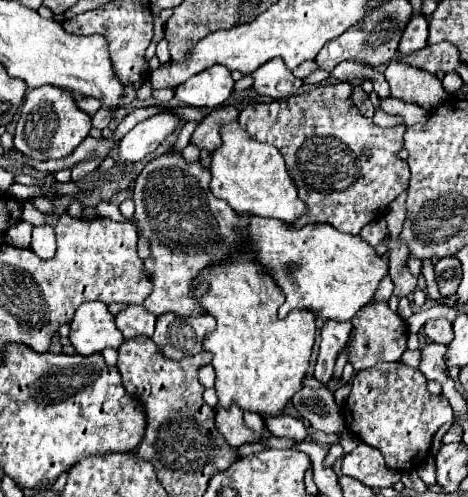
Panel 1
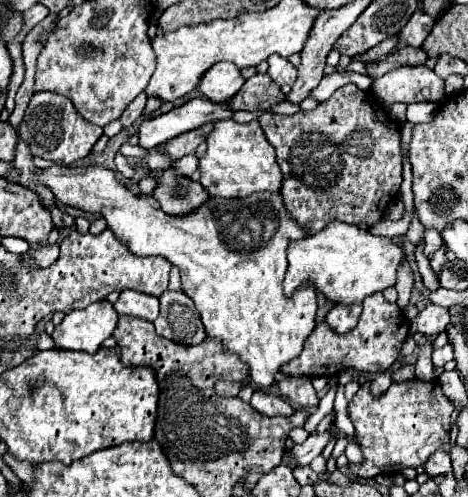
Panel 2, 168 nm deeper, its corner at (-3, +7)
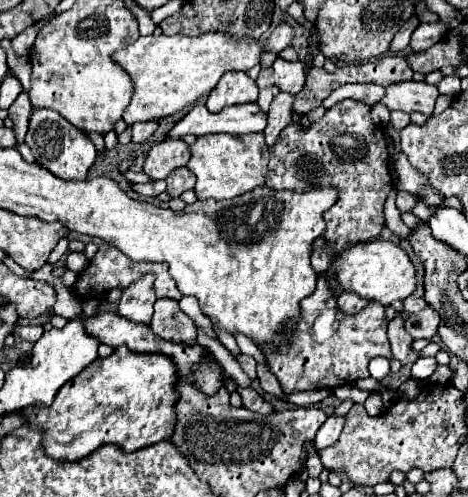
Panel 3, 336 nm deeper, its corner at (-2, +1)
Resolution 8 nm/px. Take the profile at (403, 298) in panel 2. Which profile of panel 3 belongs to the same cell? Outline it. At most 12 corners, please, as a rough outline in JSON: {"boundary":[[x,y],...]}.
{"boundary":[[401,315],[389,327],[389,345],[401,365],[415,363],[419,353],[403,327]]}

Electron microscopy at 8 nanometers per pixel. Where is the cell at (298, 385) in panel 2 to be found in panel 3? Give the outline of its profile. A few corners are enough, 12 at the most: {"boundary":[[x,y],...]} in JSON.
{"boundary":[[257,363],[257,377],[263,391],[283,395],[277,377],[263,363]]}

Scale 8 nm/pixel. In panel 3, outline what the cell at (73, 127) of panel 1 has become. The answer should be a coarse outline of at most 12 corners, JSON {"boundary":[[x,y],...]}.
{"boundary":[[37,109],[25,143],[39,165],[81,181],[97,149],[57,111]]}

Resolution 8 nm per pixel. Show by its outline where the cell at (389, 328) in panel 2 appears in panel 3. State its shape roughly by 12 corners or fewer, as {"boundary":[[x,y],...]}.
{"boundary":[[317,275],[278,337],[257,345],[283,393],[335,389],[391,359],[385,307],[345,315]]}

